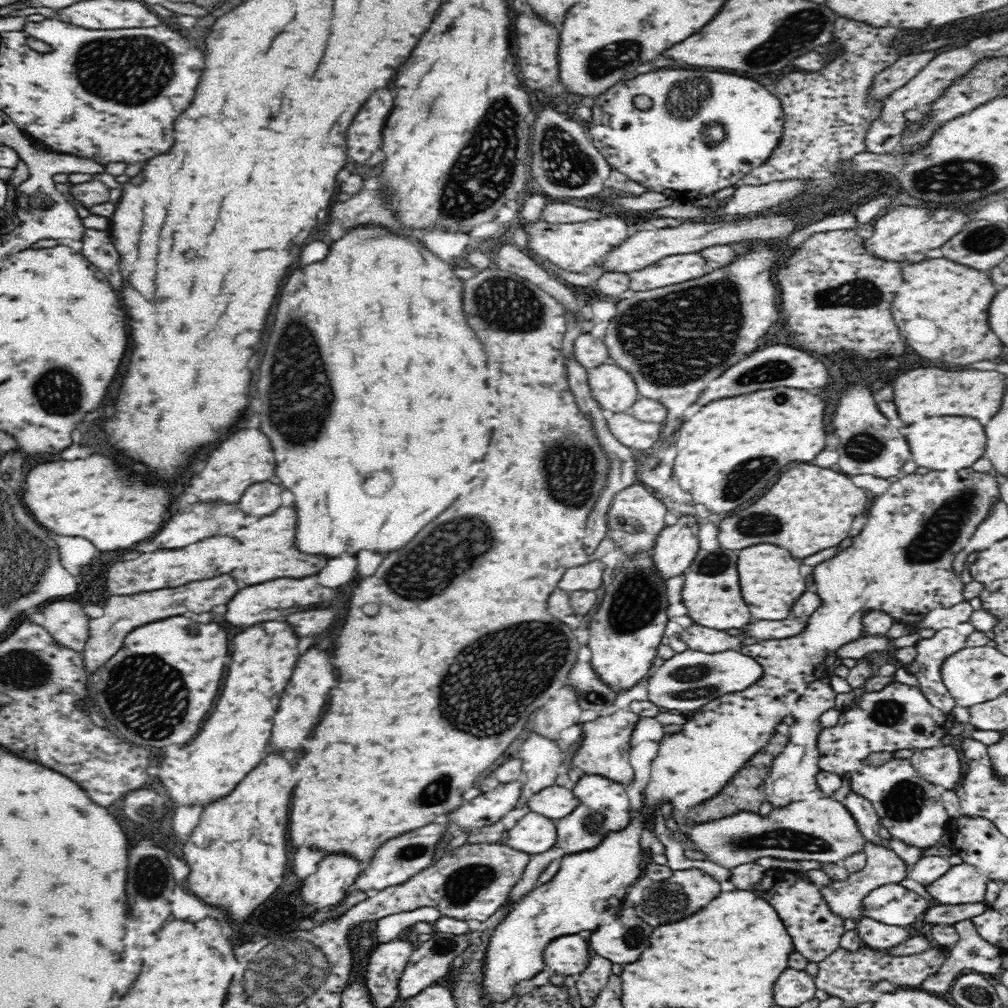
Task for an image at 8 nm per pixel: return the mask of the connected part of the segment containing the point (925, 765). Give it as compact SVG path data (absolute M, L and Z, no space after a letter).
M950 745L916 752L909 762L922 778L939 788L955 788L963 775L960 756Z

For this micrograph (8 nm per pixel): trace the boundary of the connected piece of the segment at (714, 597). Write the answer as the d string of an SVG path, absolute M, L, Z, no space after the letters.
M714 548L699 549L692 564L685 570L684 586L681 590L682 604L687 608L687 616L694 623L706 628L726 630L741 629L750 622L750 611L741 595L737 558L739 550Z

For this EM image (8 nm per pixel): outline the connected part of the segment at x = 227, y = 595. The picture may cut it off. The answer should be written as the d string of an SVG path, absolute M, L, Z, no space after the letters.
M222 574L222 576L208 578L208 580L188 582L180 588L160 588L156 592L144 591L136 593L134 596L110 596L108 604L105 604L104 607L104 616L93 618L89 622L90 636L82 651L85 669L88 672L94 672L96 668L100 668L114 652L118 652L118 648L122 648L126 634L132 632L134 628L160 620L160 618L212 610L212 606L216 606L216 604L226 604L238 590L240 590L240 584L236 584L236 580L230 574Z

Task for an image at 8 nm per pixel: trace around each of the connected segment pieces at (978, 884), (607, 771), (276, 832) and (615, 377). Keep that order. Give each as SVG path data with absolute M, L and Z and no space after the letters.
M963 861L951 865L940 878L927 884L925 890L938 904L960 905L984 899L988 880L976 865Z
M619 709L614 713L597 716L589 721L577 723L582 731L580 748L572 757L573 766L582 773L598 774L622 784L628 784L635 773L629 763L630 738L634 732L638 715L626 709Z
M284 752L266 754L264 760L236 784L236 790L203 806L198 826L182 846L181 858L192 868L188 876L192 892L208 904L224 906L234 920L244 920L258 904L272 896L288 870L288 808L296 786L292 772L294 768Z
M616 363L588 369L588 384L596 402L615 413L628 412L641 396L632 375Z

